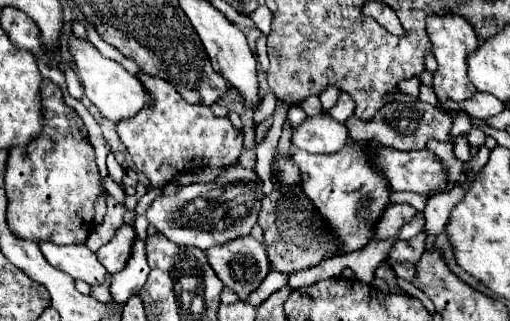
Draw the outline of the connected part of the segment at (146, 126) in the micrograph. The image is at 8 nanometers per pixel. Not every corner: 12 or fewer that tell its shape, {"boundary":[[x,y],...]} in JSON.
{"boundary":[[140,74],[156,104],[118,124],[152,186],[234,164],[230,118]]}

